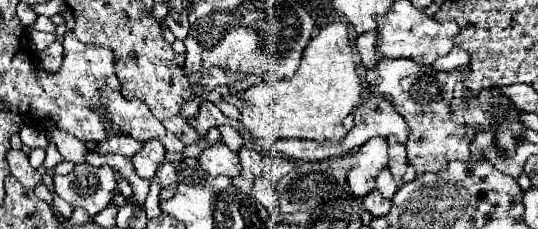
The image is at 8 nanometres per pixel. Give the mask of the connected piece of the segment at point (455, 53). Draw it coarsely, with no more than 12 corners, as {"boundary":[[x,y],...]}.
{"boundary":[[455,45],[443,60],[437,70],[453,70],[467,66],[471,58]]}

